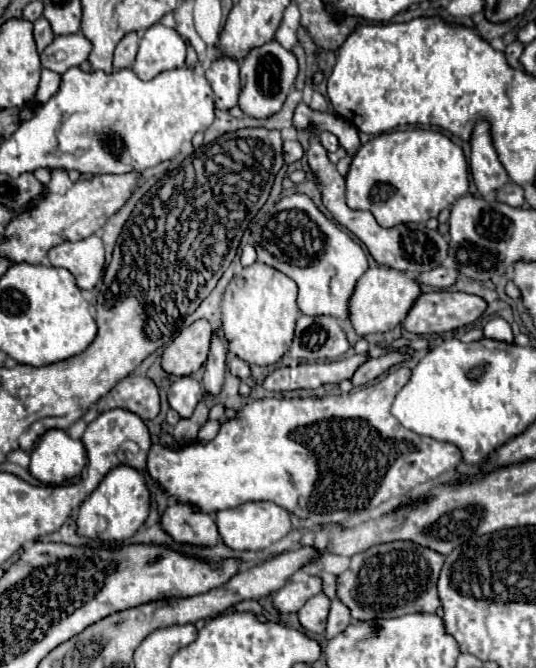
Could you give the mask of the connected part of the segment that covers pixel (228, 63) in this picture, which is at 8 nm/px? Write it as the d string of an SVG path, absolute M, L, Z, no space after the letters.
M230 56L214 58L206 70L206 80L214 90L214 102L220 110L230 110L238 104L240 78L238 78L238 60Z

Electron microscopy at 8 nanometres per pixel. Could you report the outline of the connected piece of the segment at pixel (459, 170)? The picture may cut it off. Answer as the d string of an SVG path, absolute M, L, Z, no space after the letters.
M400 130L374 136L352 158L346 176L346 198L354 210L370 210L380 226L400 222L426 222L469 189L469 169L464 152L436 130Z

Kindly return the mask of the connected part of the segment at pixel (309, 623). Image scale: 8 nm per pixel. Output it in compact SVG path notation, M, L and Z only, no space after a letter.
M320 592L302 606L302 610L298 612L298 620L300 620L302 628L306 628L314 634L324 634L328 612L330 612L330 600L326 594Z

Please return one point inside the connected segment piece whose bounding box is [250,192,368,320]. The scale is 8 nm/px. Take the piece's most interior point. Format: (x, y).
(297, 239)

